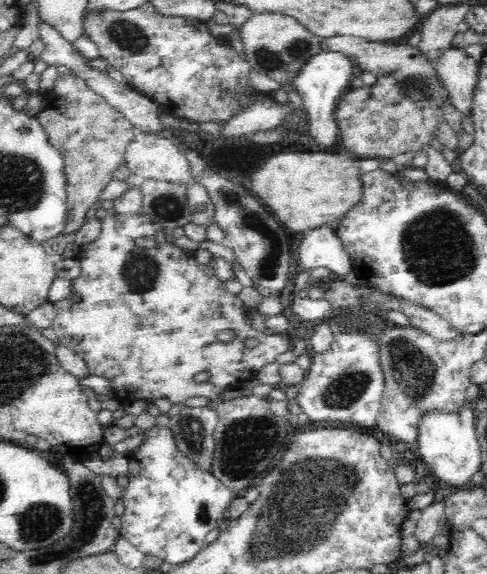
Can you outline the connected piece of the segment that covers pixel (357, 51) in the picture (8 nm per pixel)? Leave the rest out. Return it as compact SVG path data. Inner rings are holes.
M330 37L322 39L322 53L346 55L350 63L356 65L358 73L374 73L378 83L374 87L348 89L338 99L334 119L338 125L338 147L350 155L360 157L380 157L392 159L406 151L422 151L434 135L436 123L444 117L442 103L448 99L446 91L440 87L436 69L420 55L418 47L404 45L382 45L370 43L358 37Z

